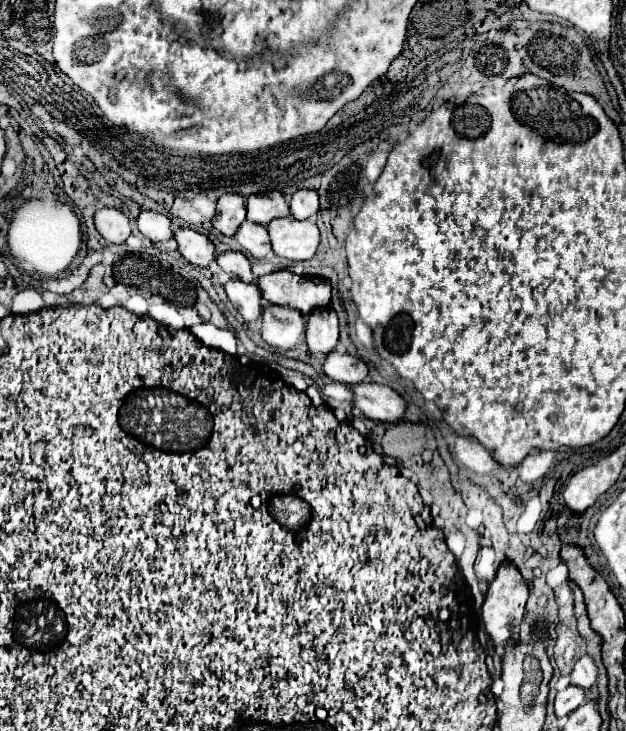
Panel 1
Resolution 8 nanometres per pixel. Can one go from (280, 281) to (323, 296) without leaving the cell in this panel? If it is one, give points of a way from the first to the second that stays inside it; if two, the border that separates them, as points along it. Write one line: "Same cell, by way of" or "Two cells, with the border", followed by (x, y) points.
Same cell, by way of (299, 295)

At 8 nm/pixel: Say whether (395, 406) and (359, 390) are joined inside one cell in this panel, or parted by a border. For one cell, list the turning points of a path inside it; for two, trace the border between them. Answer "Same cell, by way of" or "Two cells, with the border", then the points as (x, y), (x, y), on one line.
Same cell, by way of (377, 395)

